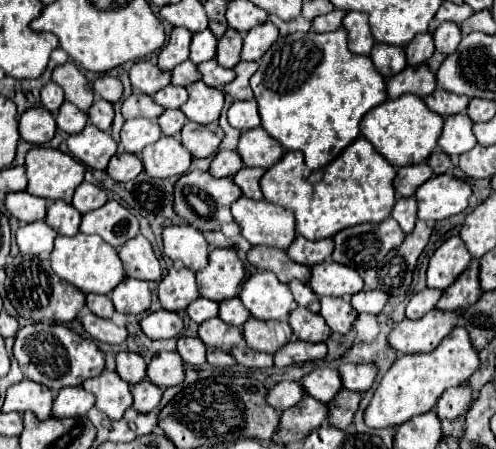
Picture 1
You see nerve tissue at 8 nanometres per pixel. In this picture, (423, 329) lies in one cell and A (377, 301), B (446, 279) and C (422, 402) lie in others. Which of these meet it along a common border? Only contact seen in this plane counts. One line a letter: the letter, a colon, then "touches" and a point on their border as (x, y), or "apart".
A: apart
B: apart
C: touches (434, 347)

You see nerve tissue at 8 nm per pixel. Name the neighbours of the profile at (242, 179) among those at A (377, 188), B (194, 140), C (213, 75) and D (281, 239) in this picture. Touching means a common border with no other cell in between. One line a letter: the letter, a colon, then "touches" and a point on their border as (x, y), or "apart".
A: touches (260, 185)
B: apart
C: apart
D: touches (251, 198)

